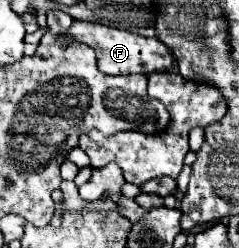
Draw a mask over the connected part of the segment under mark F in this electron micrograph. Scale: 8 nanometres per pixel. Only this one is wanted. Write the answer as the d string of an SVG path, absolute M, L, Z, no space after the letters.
M73 21L73 25L65 33L71 41L83 43L91 47L97 55L97 67L105 75L131 75L141 73L149 75L155 71L165 71L173 67L173 55L169 55L169 47L165 47L157 37L141 37L127 29L107 27L101 23L89 23L89 21Z

